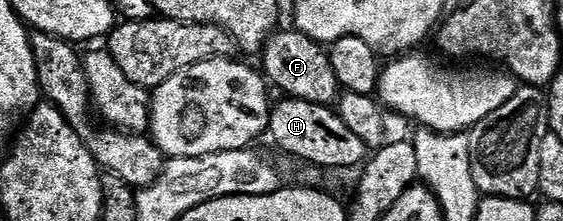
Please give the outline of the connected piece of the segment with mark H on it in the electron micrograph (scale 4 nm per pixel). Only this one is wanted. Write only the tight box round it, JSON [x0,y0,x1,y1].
[269,97,369,169]

